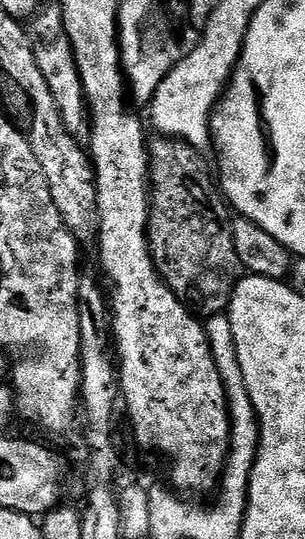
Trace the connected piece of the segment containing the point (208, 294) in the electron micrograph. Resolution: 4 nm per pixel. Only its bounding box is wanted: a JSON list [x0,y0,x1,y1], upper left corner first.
[148,137,242,317]

